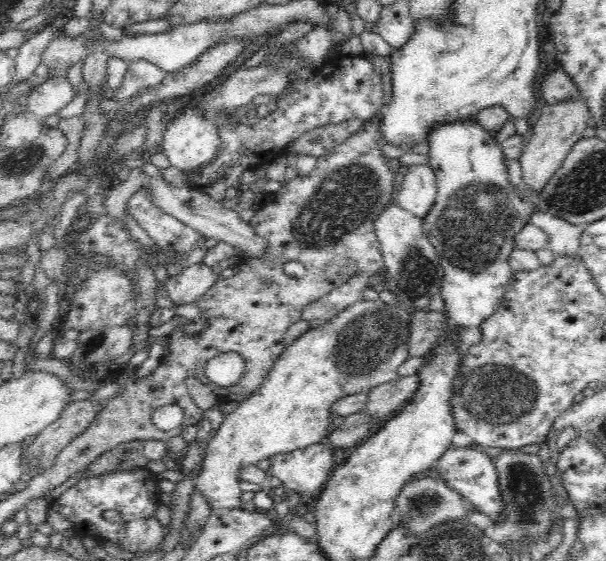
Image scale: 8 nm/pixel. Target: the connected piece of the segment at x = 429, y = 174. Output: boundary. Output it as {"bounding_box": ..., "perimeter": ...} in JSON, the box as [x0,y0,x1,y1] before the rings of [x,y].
{"bounding_box":[394,163,437,218],"perimeter":[[[428,163],[412,165],[394,201],[418,218],[426,218],[437,196],[437,177]]]}

